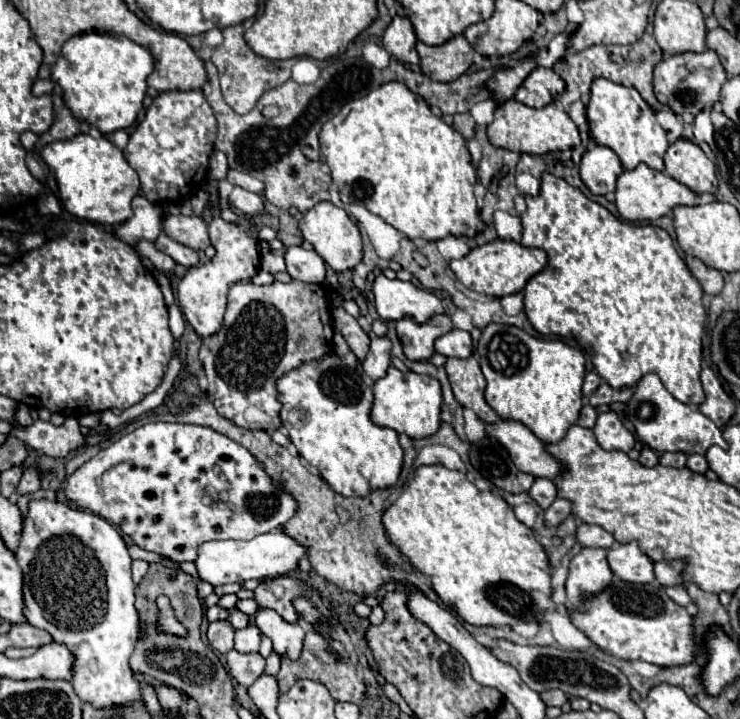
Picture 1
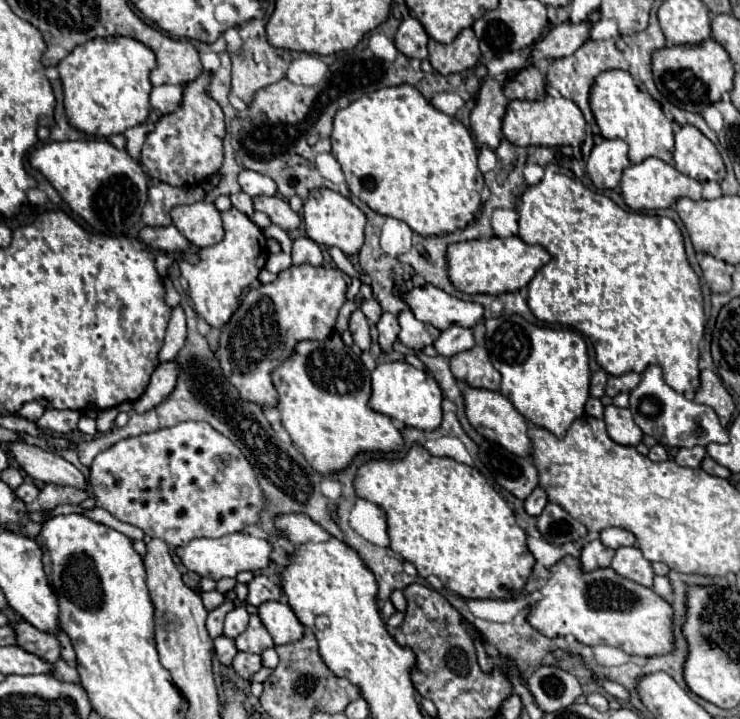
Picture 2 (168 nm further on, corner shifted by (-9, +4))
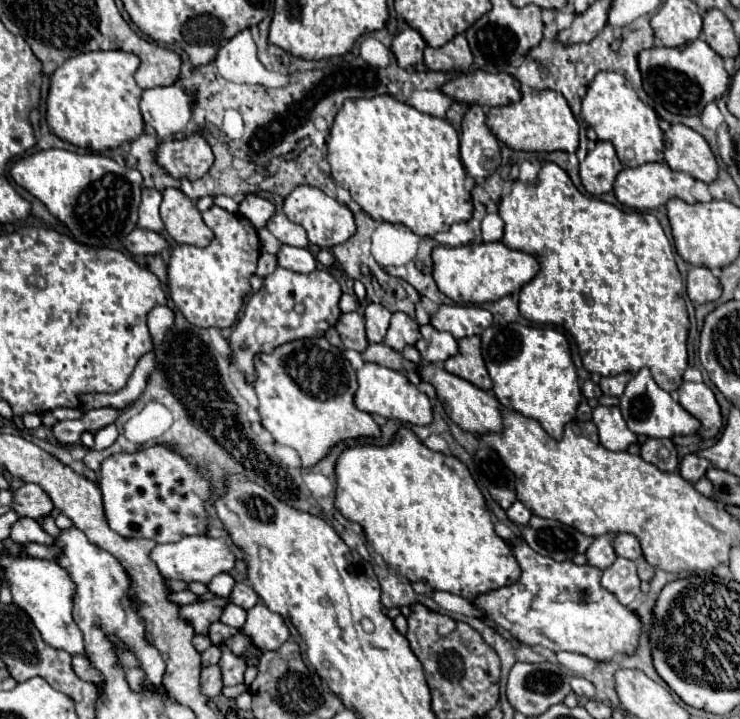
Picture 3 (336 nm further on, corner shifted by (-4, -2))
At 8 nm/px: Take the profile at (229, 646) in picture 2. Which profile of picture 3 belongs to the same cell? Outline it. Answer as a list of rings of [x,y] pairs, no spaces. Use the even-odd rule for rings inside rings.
[[[210,665],[204,667],[200,673],[200,687],[202,687],[202,695],[212,701],[220,695],[222,691],[222,675],[220,675],[220,667],[218,665]]]

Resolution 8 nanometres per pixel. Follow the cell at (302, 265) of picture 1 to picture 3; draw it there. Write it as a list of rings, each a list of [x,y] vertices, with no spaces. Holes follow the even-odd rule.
[[[282,245],[276,253],[278,265],[284,269],[290,269],[294,273],[312,273],[316,269],[316,259],[308,249]]]

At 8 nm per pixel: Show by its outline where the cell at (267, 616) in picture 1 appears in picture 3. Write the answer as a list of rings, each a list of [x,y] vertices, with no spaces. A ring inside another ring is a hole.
[[[256,603],[252,609],[248,609],[242,633],[246,633],[252,645],[262,651],[274,651],[290,639],[290,631],[284,619],[270,611],[264,603]]]

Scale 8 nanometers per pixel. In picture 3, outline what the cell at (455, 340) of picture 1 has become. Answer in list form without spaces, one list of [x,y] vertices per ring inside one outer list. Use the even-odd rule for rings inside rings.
[[[424,325],[420,331],[422,339],[416,341],[416,349],[422,351],[426,363],[444,363],[448,357],[458,353],[458,343],[450,333],[438,331],[432,325]]]

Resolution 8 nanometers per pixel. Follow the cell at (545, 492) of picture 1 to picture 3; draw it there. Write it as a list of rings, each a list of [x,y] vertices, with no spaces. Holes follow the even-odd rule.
[[[516,501],[516,503],[506,511],[506,515],[508,515],[508,519],[510,519],[512,523],[516,523],[518,527],[526,527],[528,521],[530,521],[530,517],[532,517],[532,513],[530,513],[520,501]]]

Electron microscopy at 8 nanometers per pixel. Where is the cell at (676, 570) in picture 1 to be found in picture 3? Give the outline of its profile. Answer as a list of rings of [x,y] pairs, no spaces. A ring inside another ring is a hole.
[[[638,559],[636,561],[636,567],[638,567],[638,577],[642,581],[650,581],[654,577],[654,567],[646,559]]]

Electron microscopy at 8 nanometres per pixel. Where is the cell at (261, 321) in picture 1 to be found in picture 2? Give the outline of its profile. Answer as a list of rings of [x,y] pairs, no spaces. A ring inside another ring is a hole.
[[[289,267],[277,275],[277,281],[249,289],[239,309],[223,327],[219,339],[219,363],[225,379],[239,395],[259,407],[277,407],[279,395],[271,381],[271,371],[285,363],[299,341],[327,339],[337,321],[345,299],[347,283],[339,269],[327,267]]]

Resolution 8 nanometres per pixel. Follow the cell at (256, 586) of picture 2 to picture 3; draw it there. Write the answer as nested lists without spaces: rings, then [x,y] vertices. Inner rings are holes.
[[[242,581],[242,583],[236,583],[232,587],[232,591],[228,595],[228,601],[236,603],[236,605],[240,605],[244,609],[250,609],[250,607],[254,607],[258,603],[258,595],[246,581]]]

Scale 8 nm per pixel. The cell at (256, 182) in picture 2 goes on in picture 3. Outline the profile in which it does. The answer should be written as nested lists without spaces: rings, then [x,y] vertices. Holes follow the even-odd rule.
[[[246,195],[242,201],[240,201],[240,215],[248,217],[250,223],[256,227],[256,229],[262,229],[266,227],[268,219],[276,213],[276,207],[272,201],[268,199],[262,199],[258,195]]]

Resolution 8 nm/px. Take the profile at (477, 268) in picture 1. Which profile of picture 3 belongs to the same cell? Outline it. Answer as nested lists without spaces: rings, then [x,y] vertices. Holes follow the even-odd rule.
[[[496,241],[496,243],[468,243],[462,247],[434,247],[432,249],[432,277],[438,285],[438,289],[450,297],[454,303],[460,305],[480,305],[480,303],[490,303],[490,301],[498,301],[506,295],[512,295],[516,291],[520,291],[540,269],[538,261],[524,253],[524,251],[516,251],[516,249],[508,249],[504,243]]]

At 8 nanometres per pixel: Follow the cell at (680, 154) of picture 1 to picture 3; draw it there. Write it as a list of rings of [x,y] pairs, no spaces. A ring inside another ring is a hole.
[[[676,123],[664,133],[664,157],[670,169],[690,173],[694,179],[712,183],[718,175],[716,159],[706,139],[694,129]]]

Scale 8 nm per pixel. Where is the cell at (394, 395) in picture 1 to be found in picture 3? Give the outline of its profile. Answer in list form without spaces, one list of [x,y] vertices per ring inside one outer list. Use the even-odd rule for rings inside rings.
[[[364,363],[362,369],[356,371],[358,375],[358,391],[354,395],[354,403],[360,411],[378,413],[386,419],[398,419],[408,425],[428,425],[432,421],[432,405],[430,399],[414,387],[408,377],[400,371],[392,371],[378,363]]]

